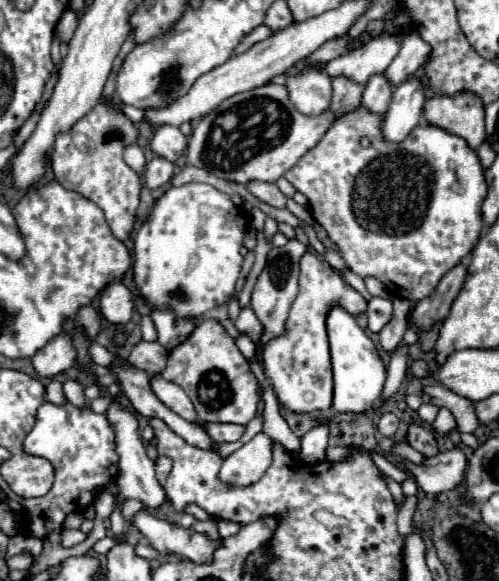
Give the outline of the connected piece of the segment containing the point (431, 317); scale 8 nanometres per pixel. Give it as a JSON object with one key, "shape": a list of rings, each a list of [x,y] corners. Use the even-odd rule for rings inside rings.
{"shape":[[[456,266],[448,274],[444,274],[430,296],[426,296],[426,298],[412,304],[410,322],[420,332],[426,332],[436,322],[444,320],[448,316],[450,306],[454,302],[454,296],[460,292],[464,280],[466,280],[466,268],[464,266]]]}

